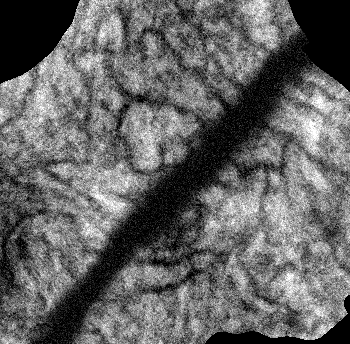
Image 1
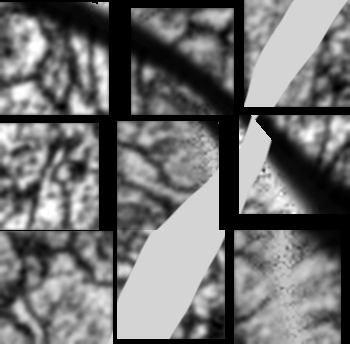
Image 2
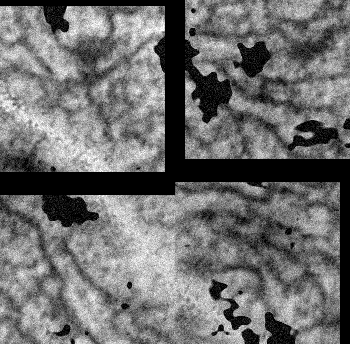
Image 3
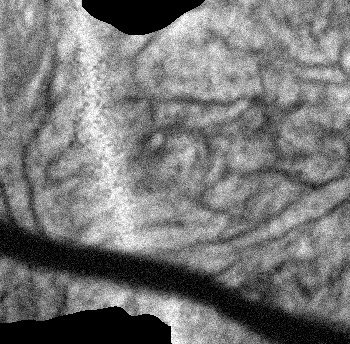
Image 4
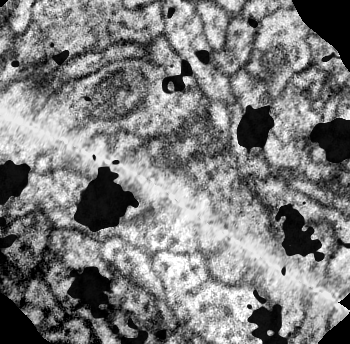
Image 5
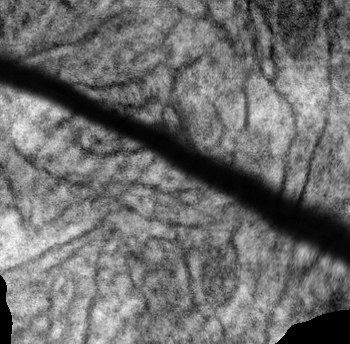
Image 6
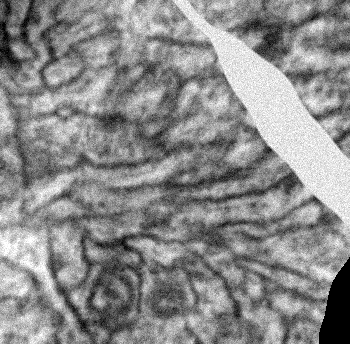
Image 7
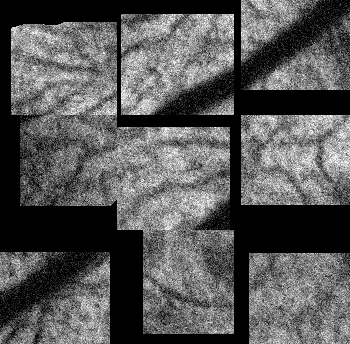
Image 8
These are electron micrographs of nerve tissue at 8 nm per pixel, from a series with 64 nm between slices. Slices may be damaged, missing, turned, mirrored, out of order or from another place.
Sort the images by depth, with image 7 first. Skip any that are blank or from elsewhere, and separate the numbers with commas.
7, 4, 6, 5, 2, 1, 8, 3

